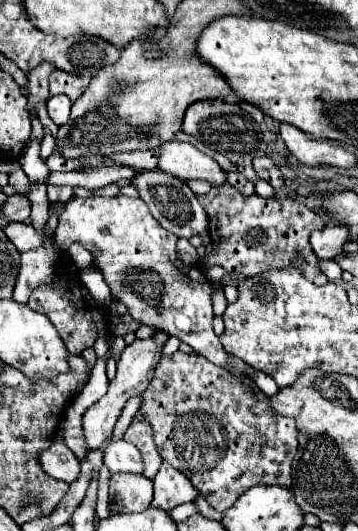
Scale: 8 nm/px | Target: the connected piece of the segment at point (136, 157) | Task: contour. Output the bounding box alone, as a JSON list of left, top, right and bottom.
[109,150,159,170]

